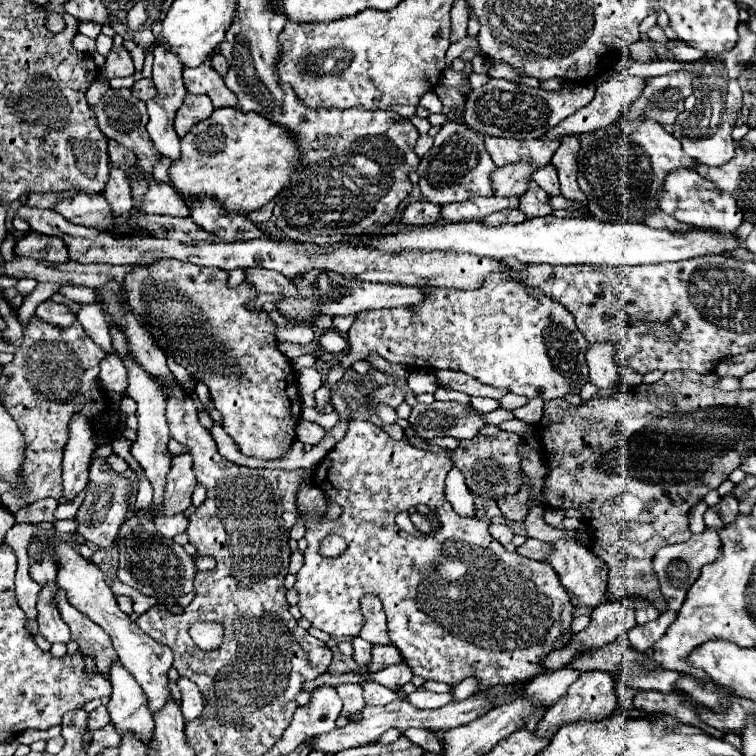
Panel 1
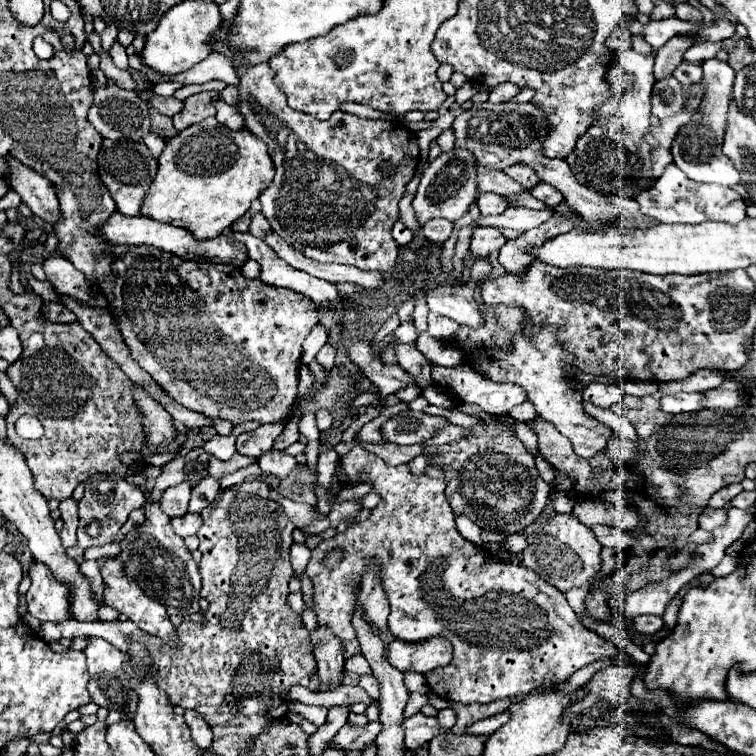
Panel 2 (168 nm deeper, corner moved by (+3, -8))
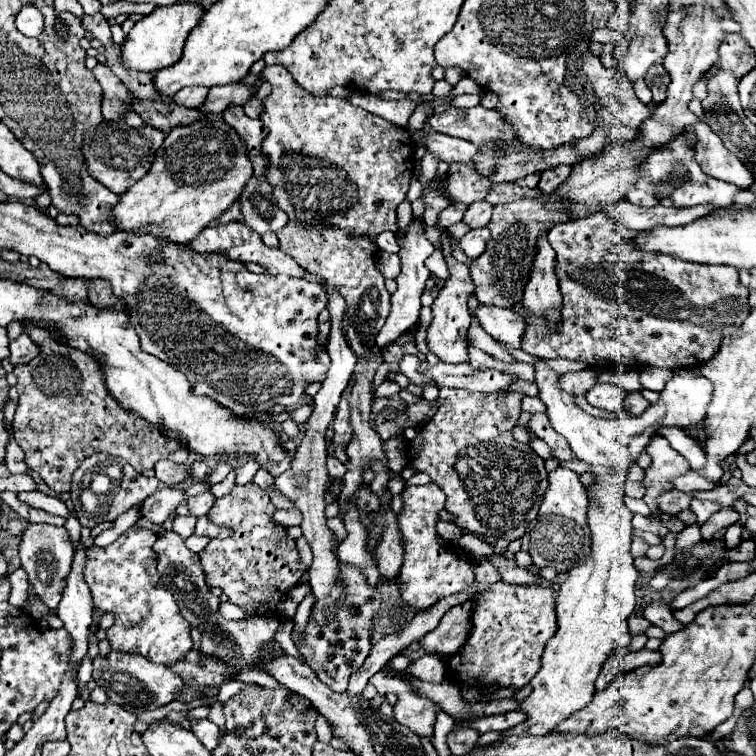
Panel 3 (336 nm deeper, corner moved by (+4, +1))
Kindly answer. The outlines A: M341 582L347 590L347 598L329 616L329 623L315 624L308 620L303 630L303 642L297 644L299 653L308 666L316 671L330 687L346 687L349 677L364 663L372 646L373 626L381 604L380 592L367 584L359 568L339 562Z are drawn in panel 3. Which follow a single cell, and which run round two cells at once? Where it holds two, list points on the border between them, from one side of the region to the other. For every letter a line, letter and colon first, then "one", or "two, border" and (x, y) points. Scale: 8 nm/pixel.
A: one

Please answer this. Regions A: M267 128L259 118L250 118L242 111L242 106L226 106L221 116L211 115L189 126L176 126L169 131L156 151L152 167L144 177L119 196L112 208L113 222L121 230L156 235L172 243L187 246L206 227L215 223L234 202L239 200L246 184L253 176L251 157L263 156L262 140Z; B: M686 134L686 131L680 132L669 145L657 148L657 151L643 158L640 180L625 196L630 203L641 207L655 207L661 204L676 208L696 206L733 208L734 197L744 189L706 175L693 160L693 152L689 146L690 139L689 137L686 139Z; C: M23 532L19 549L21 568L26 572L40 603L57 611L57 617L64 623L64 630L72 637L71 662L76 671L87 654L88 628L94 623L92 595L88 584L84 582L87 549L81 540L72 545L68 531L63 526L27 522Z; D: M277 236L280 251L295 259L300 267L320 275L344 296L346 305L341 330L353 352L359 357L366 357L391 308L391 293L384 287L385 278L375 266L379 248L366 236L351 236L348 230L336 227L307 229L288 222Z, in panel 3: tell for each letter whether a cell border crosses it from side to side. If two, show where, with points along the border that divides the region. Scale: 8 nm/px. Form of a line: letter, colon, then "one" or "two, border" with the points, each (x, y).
A: two, border (221, 115), (244, 142), (249, 156)
B: one
C: two, border (73, 545), (70, 569), (64, 578), (64, 587), (56, 608), (57, 610)
D: one

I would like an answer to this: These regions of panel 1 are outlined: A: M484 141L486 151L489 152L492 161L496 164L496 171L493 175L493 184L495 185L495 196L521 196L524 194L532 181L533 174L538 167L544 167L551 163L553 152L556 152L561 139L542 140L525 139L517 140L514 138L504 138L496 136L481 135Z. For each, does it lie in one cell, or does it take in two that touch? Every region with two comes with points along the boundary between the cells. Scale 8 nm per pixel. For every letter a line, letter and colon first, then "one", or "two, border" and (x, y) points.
A: two, border (539, 166), (530, 160), (519, 159), (497, 167)

